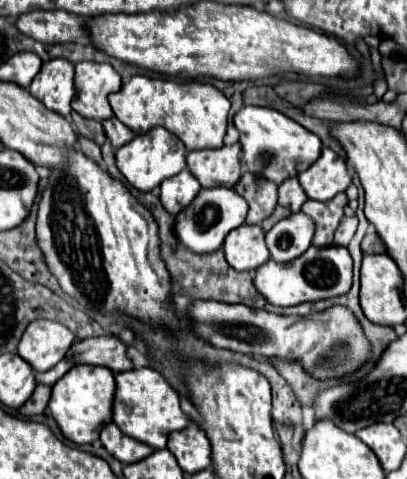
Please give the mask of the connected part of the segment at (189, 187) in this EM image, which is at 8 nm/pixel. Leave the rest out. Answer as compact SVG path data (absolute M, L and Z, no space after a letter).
M182 170L180 174L168 178L160 184L162 206L174 216L176 216L176 212L182 212L196 198L198 192L200 192L200 184L188 170Z

